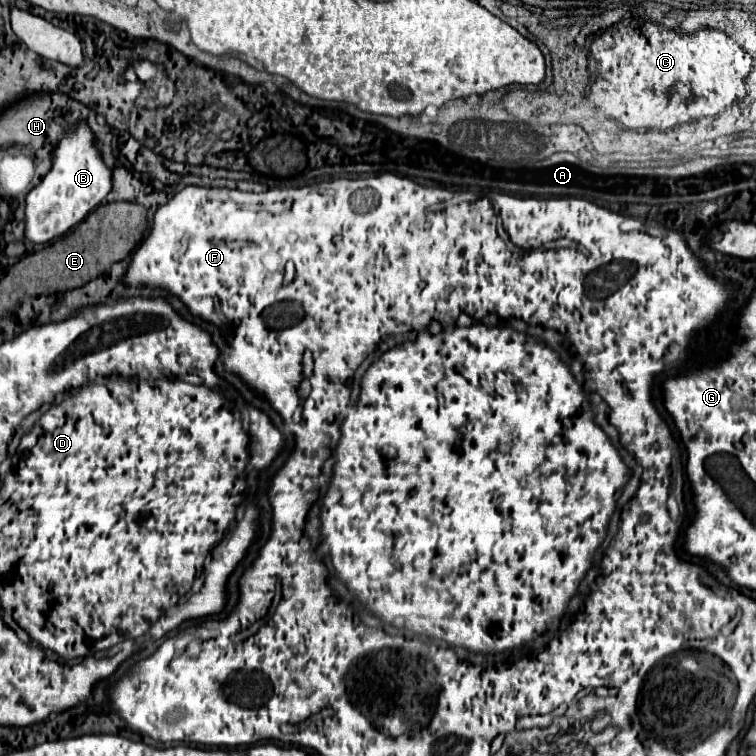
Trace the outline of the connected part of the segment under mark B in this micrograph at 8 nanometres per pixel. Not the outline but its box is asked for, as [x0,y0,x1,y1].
[24,120,112,244]

